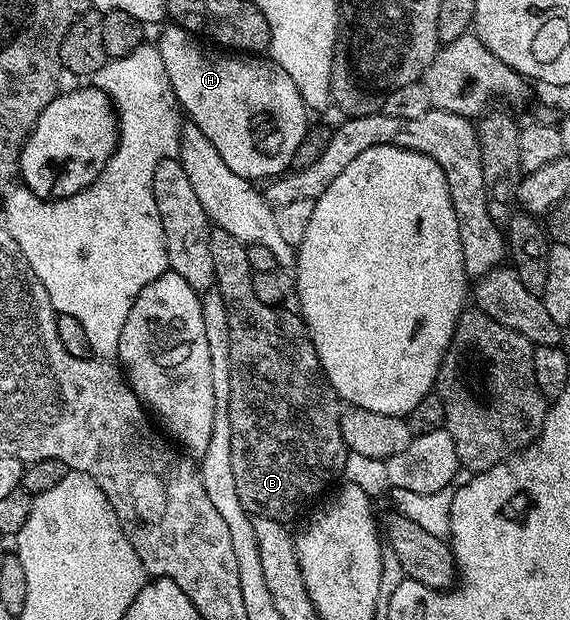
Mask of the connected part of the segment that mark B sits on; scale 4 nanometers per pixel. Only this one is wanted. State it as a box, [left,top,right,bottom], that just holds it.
[209,227,349,522]

